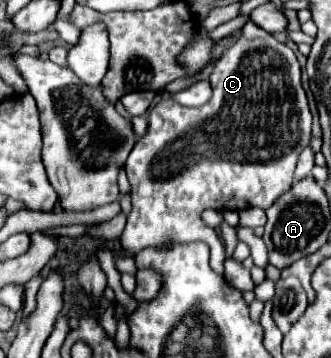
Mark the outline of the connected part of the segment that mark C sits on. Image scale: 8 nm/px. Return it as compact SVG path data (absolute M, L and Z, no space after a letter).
M252 21L242 27L234 45L230 45L226 53L222 53L222 57L214 63L210 81L212 97L202 107L180 107L178 103L166 99L150 109L148 129L134 145L124 165L132 191L132 211L128 213L128 223L120 243L130 253L138 253L144 247L158 247L168 241L204 241L210 247L210 267L222 277L224 245L218 233L204 225L200 213L204 209L268 209L278 199L278 195L290 189L294 181L298 155L310 143L312 113L308 109L308 97L300 81L300 65L294 51L288 45L276 41L274 35L266 33Z

